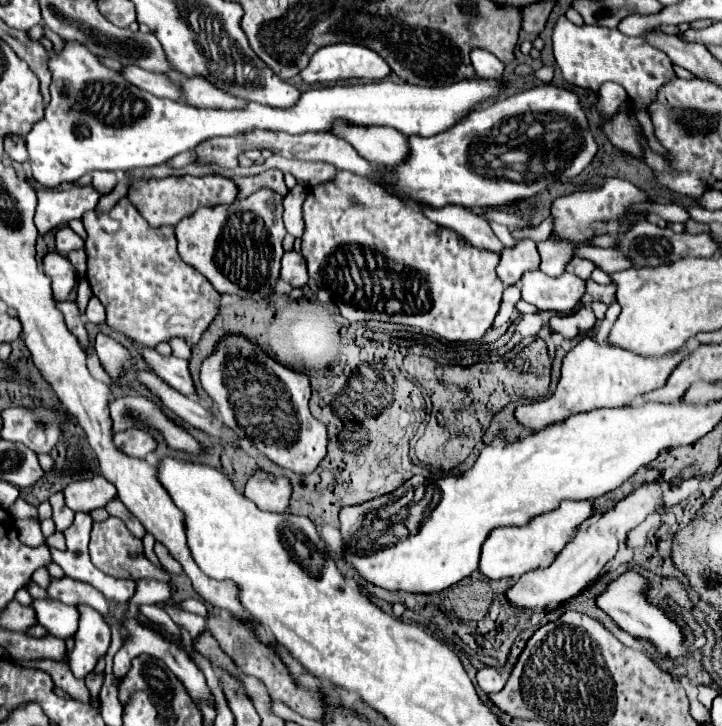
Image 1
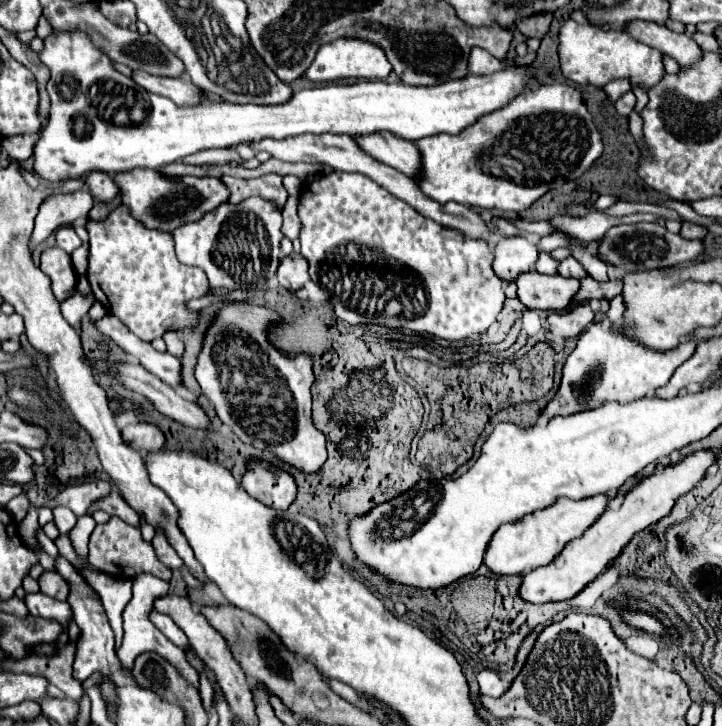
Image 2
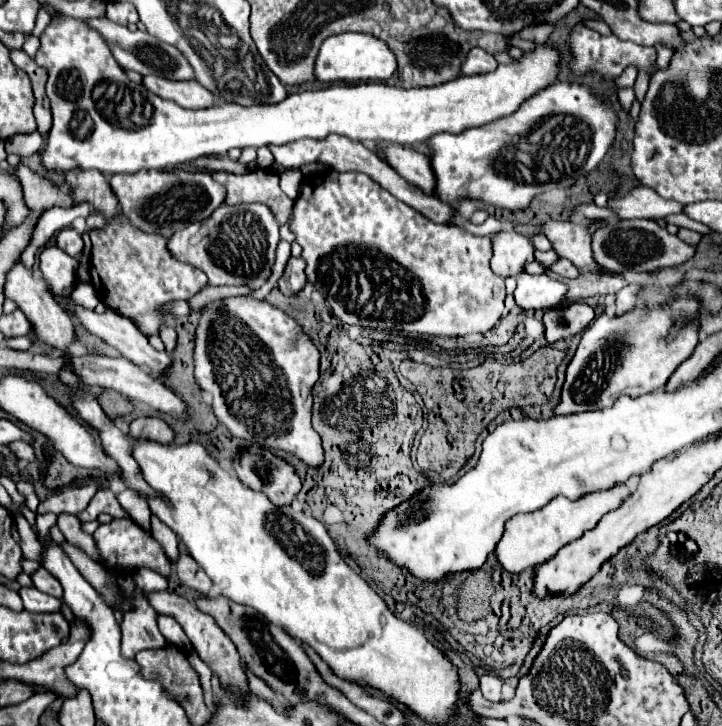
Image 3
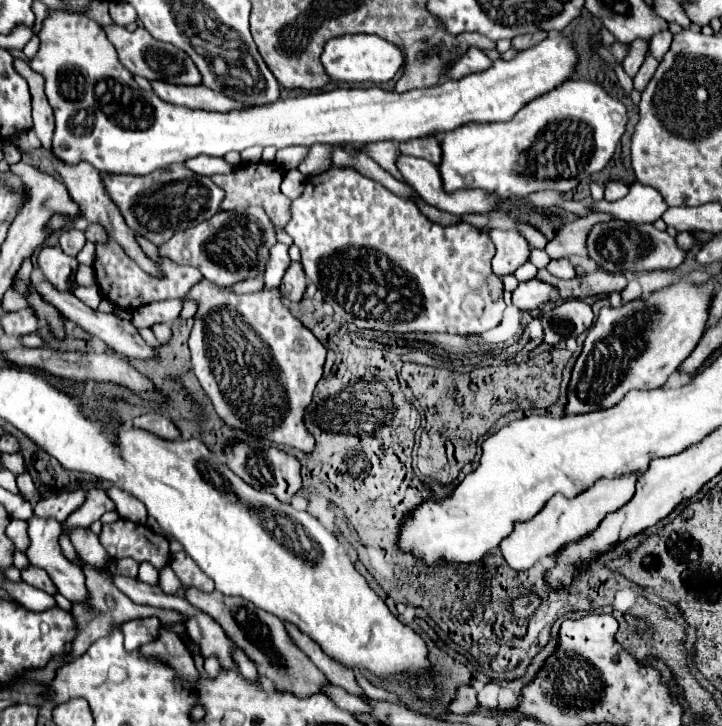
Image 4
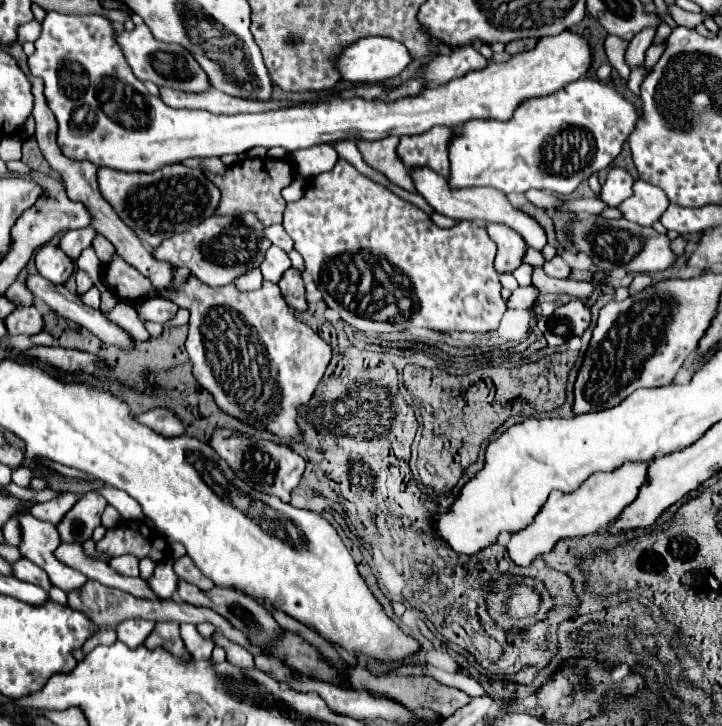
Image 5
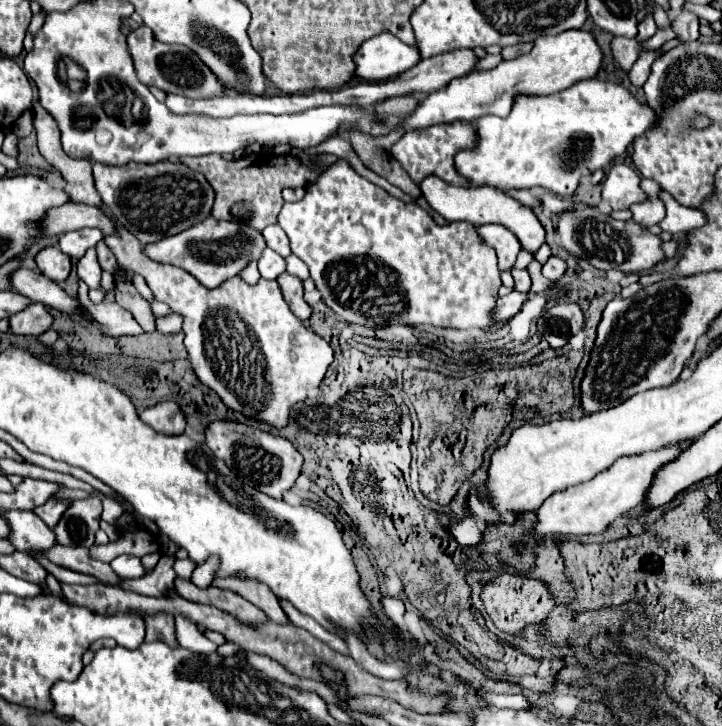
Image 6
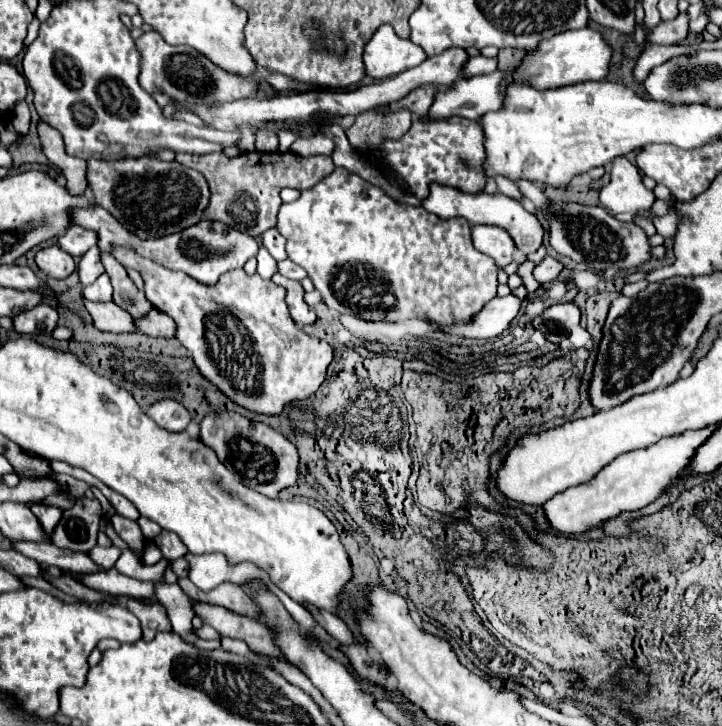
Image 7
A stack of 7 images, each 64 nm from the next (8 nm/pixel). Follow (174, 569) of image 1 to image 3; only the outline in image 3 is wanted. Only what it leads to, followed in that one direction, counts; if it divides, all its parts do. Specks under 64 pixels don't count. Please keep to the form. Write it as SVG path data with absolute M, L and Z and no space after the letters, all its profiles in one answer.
M152 515L151 519L152 536L162 545L167 558L171 562L175 562L179 556L178 538L176 534L165 524L161 524L160 520Z

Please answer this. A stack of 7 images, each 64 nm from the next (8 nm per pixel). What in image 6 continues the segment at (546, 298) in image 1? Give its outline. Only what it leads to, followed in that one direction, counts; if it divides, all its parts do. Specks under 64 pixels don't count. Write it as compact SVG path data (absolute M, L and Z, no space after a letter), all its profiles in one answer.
M510 292L508 296L504 296L504 298L498 298L496 300L496 306L494 306L494 318L496 318L496 322L498 324L502 324L502 322L506 322L508 318L512 318L514 314L518 314L520 312L520 308L522 308L522 304L526 302L526 294L524 292Z

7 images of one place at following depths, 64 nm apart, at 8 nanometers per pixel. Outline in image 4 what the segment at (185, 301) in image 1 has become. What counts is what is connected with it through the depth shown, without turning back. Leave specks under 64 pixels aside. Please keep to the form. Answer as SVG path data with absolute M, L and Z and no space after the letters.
M138 236L140 246L144 248L144 252L148 252L148 256L156 258L156 262L160 264L160 270L164 272L164 278L152 278L148 276L142 268L138 268L136 264L132 264L132 260L128 260L128 256L124 256L124 250L118 244L98 244L96 246L96 284L100 288L100 292L114 302L114 306L118 308L138 308L144 306L152 300L166 300L166 298L182 298L186 296L186 292L192 288L192 284L200 282L200 272L196 272L196 268L192 266L178 266L172 264L172 260L160 260L158 256L158 248L152 246L152 242L142 240L142 236Z

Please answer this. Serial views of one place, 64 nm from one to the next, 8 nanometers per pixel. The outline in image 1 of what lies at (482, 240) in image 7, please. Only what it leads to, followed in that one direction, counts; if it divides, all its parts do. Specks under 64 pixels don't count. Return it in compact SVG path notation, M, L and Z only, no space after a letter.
M518 240L512 248L502 248L500 264L496 268L498 278L510 286L520 280L520 276L528 270L536 270L540 264L540 256L534 240Z

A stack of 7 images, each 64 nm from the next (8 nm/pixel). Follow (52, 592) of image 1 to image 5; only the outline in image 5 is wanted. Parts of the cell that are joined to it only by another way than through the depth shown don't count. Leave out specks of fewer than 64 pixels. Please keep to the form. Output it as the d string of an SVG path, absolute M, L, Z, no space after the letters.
M20 558L18 562L14 562L12 564L12 574L18 578L18 580L22 580L22 582L30 582L30 584L36 584L36 586L40 586L40 588L44 588L46 592L50 590L50 580L48 580L48 576L46 576L46 572L40 568L40 566L36 566L36 564L32 564L28 558Z

